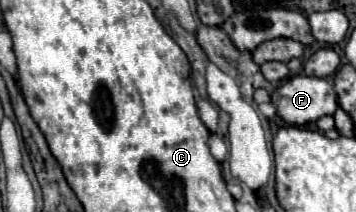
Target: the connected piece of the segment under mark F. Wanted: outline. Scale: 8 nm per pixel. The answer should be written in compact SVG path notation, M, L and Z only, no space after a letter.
M289 77L283 87L277 87L271 95L271 103L277 113L291 125L305 125L325 115L333 115L337 99L333 99L333 85L319 77Z

